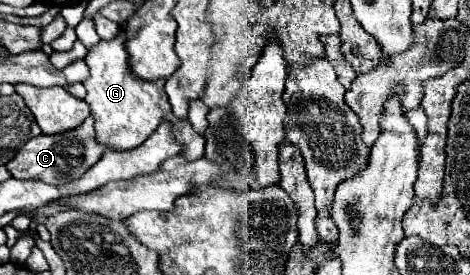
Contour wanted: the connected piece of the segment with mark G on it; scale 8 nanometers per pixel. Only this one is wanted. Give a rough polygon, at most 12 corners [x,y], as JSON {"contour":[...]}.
{"contour":[[125,30],[85,56],[85,102],[97,140],[111,150],[143,144],[161,120],[189,160],[205,138],[173,114],[165,80],[129,70]]}

